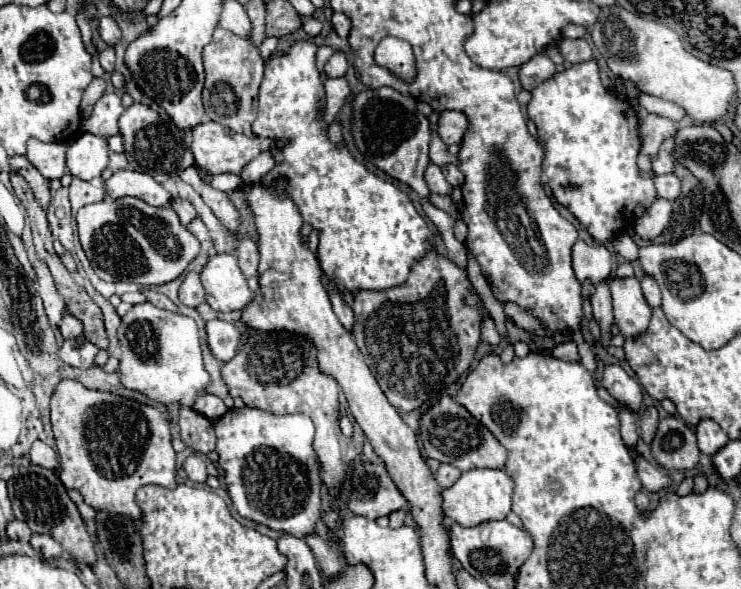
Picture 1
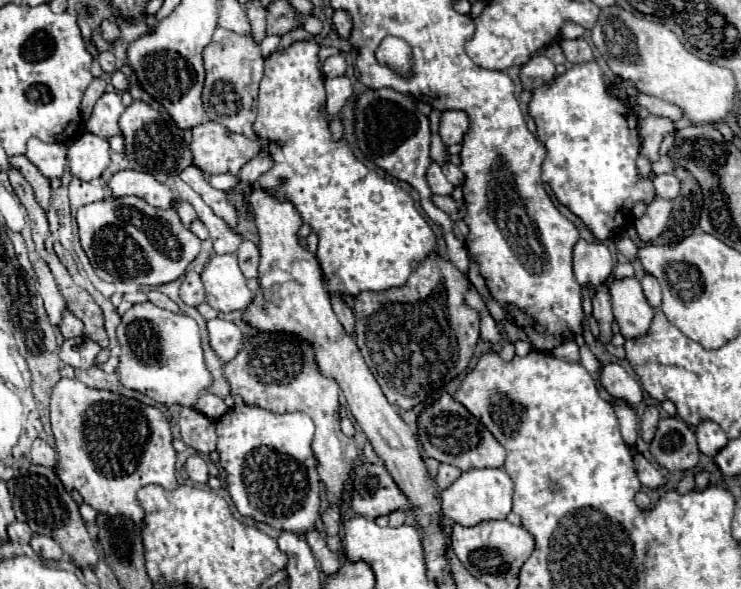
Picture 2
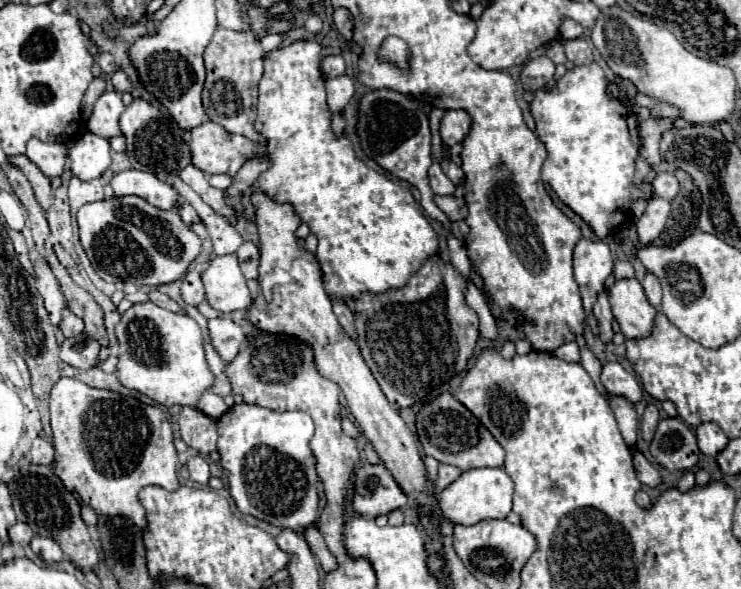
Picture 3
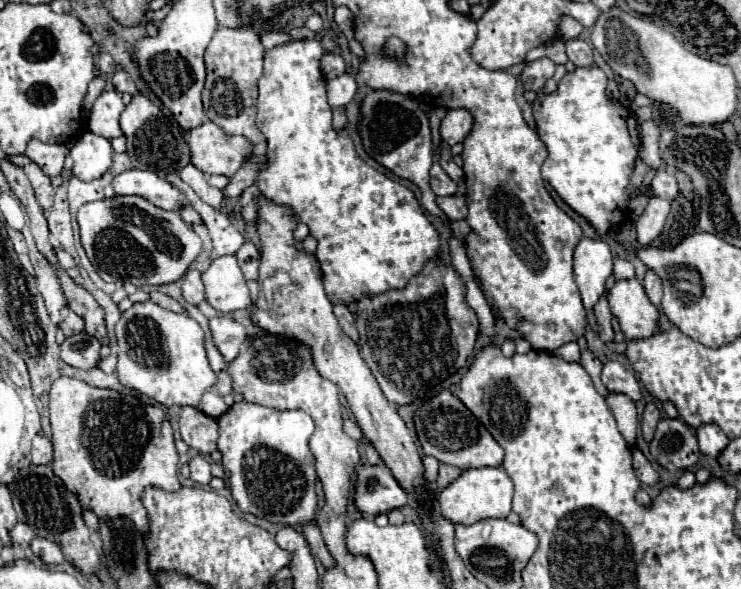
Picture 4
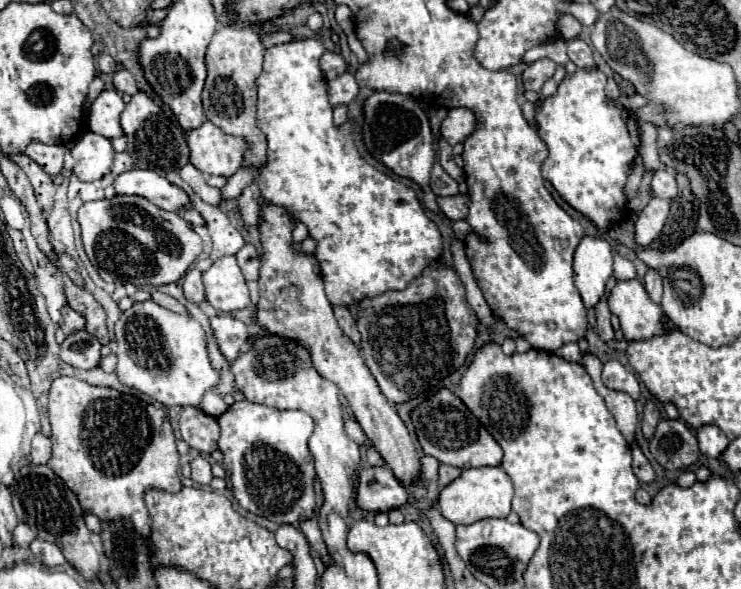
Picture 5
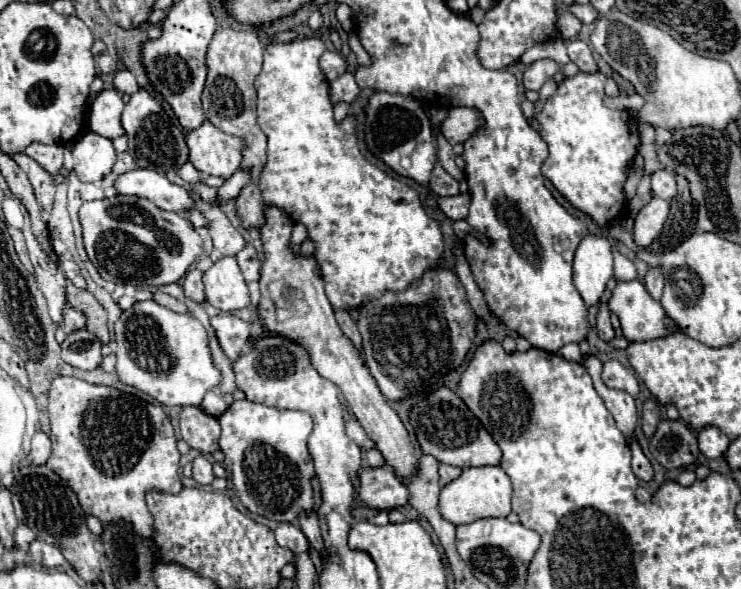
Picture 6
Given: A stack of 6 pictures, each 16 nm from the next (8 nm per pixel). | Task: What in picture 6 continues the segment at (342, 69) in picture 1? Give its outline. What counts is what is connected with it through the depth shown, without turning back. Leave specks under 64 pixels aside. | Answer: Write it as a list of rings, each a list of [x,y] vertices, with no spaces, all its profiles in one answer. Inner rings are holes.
[[[326,50],[320,58],[320,68],[322,68],[322,72],[326,74],[328,80],[336,80],[338,76],[342,76],[346,72],[346,62],[344,62],[342,54]]]

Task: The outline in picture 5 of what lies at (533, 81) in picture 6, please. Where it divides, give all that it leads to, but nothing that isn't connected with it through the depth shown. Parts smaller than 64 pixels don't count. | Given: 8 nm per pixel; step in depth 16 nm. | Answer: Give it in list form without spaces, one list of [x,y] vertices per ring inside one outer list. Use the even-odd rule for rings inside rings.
[[[540,58],[532,64],[526,66],[526,70],[522,72],[522,82],[526,90],[534,90],[540,92],[540,88],[544,86],[544,82],[548,78],[552,78],[556,72],[556,64],[550,58]]]

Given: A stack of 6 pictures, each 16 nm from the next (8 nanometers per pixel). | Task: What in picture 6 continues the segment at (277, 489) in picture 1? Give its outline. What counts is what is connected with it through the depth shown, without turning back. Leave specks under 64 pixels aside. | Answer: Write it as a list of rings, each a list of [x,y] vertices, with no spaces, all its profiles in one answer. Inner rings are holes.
[[[238,400],[234,402],[220,418],[220,450],[224,452],[224,468],[230,472],[230,480],[234,484],[234,492],[242,506],[254,514],[260,514],[268,520],[274,520],[278,524],[282,522],[296,522],[302,514],[314,512],[314,490],[312,490],[312,478],[314,464],[312,456],[308,452],[308,436],[312,434],[312,418],[306,412],[294,412],[294,410],[278,410],[268,408],[264,404]]]

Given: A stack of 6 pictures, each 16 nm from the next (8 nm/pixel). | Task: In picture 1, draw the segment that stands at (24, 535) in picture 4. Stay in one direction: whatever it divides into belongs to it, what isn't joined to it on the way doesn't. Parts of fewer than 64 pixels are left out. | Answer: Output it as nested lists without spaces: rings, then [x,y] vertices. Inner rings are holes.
[[[12,520],[6,526],[6,532],[8,532],[8,538],[12,538],[12,540],[24,540],[24,542],[28,542],[30,534],[32,534],[28,524],[24,524],[22,520]]]

